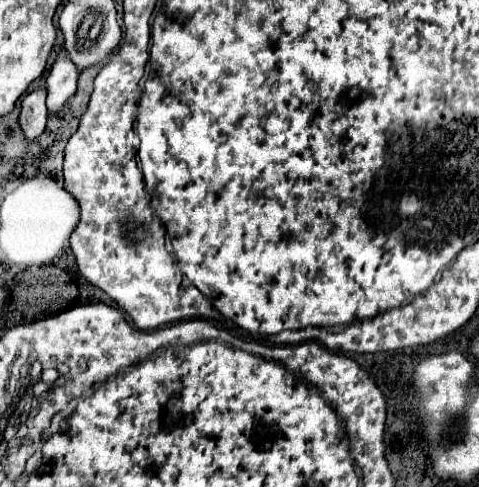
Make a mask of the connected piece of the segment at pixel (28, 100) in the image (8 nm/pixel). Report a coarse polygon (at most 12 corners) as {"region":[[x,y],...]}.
{"region":[[46,86],[22,100],[20,126],[38,138],[48,120]]}

